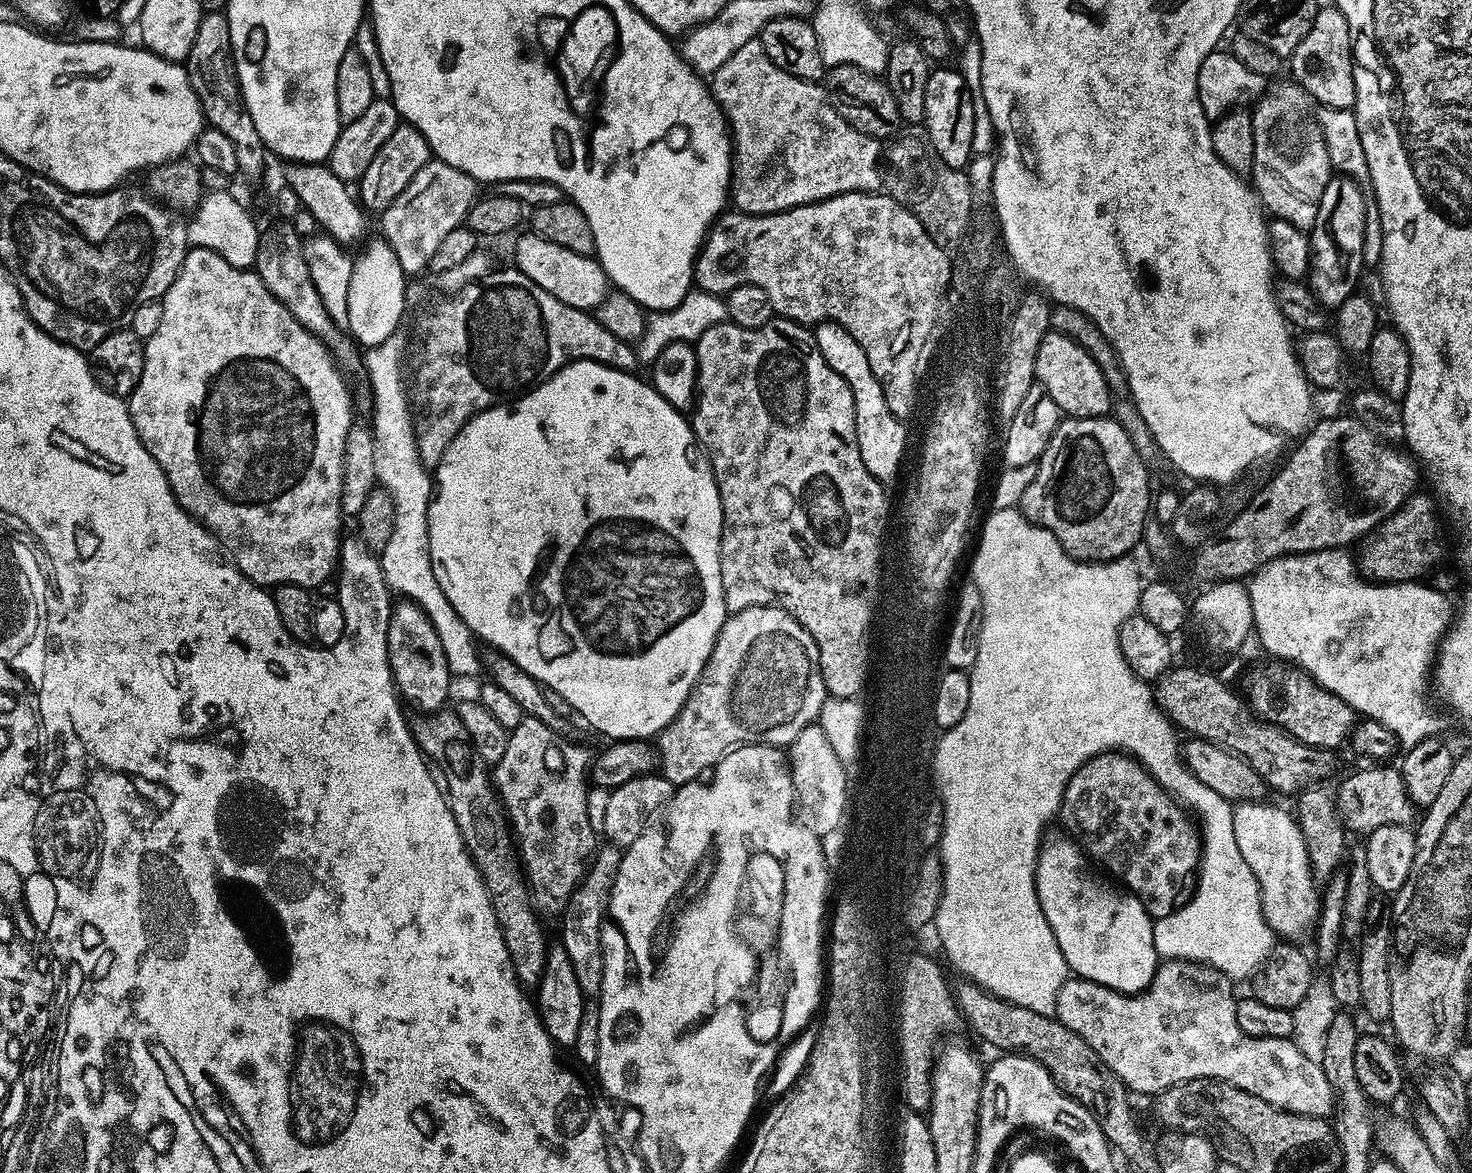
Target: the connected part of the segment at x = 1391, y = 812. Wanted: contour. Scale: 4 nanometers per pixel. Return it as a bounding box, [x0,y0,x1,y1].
[1335,766,1418,838]

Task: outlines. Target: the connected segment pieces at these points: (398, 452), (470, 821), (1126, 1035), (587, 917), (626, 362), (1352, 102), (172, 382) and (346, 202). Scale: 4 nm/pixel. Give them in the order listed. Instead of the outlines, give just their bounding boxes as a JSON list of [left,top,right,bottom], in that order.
[[364,336,484,678],[411,711,550,990],[1055,962,1337,1122],[562,845,623,998],[486,270,641,380],[1290,7,1358,112],[130,248,354,590],[283,163,366,248]]

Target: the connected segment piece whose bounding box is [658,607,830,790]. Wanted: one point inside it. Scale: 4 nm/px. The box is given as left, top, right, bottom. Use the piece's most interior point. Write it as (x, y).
(763, 684)

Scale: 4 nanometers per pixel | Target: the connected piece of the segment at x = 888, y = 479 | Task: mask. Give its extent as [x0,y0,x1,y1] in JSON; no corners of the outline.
[814,323,908,486]

